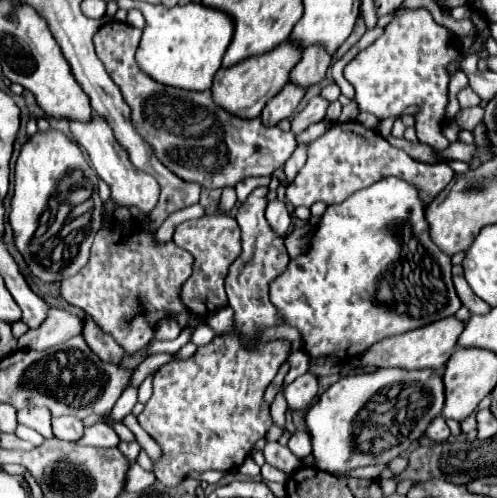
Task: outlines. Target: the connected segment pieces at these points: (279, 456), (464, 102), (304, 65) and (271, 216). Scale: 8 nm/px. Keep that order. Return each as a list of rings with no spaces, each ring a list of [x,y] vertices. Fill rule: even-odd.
[[[266,443],[266,447],[264,447],[264,459],[266,459],[268,465],[284,471],[286,475],[294,473],[294,469],[298,469],[302,465],[300,459],[288,447],[284,447],[280,443]]]
[[[464,87],[458,93],[458,101],[460,101],[460,107],[476,107],[476,105],[480,105],[480,97],[470,87]]]
[[[322,45],[306,47],[302,61],[290,73],[290,81],[296,85],[304,85],[304,87],[320,83],[328,71],[330,63],[332,63],[332,55]]]
[[[278,199],[268,203],[266,217],[268,217],[270,227],[272,227],[276,233],[280,233],[280,235],[288,229],[288,225],[290,225],[290,221],[292,221],[292,217],[290,217],[290,213],[288,213],[286,205],[284,205],[282,201],[278,201]]]

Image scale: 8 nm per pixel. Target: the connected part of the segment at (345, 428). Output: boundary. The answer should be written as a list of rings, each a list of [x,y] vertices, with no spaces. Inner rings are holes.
[[[376,369],[374,373],[360,373],[360,375],[348,375],[336,381],[330,389],[326,389],[318,401],[310,407],[306,415],[308,431],[312,435],[312,447],[316,457],[316,467],[328,473],[348,473],[356,467],[366,465],[386,465],[394,457],[406,453],[428,429],[430,421],[440,417],[444,409],[444,383],[442,375],[436,375],[432,369],[418,369],[418,371],[406,371],[406,369]],[[392,387],[392,397],[384,403],[378,403],[378,409],[374,407],[374,413],[366,415],[368,419],[358,419],[358,415],[364,409],[372,409],[372,401],[382,389]]]

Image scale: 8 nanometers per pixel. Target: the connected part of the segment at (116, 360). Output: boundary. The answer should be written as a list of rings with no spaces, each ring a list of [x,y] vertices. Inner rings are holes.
[[[92,317],[84,319],[84,339],[88,343],[88,347],[102,359],[114,365],[120,365],[122,357],[124,357],[124,349],[120,349],[120,345],[114,341],[112,335],[104,333],[94,321]]]

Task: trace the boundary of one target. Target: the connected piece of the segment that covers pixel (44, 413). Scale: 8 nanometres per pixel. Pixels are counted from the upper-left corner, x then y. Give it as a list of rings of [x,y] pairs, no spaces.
[[[34,407],[34,409],[22,409],[22,411],[18,411],[18,423],[26,425],[26,427],[32,427],[42,437],[52,437],[50,417],[52,415],[44,407]]]

